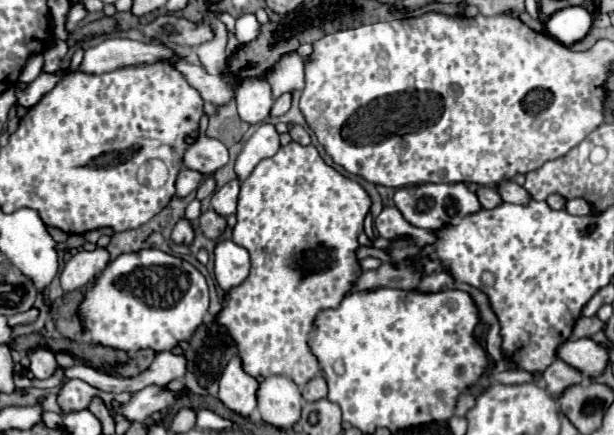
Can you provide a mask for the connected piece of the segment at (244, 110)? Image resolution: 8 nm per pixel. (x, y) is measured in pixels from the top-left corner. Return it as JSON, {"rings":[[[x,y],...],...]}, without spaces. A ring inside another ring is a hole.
{"rings":[[[246,79],[236,87],[238,91],[238,115],[250,125],[258,125],[268,119],[274,105],[272,91],[266,79]]]}

